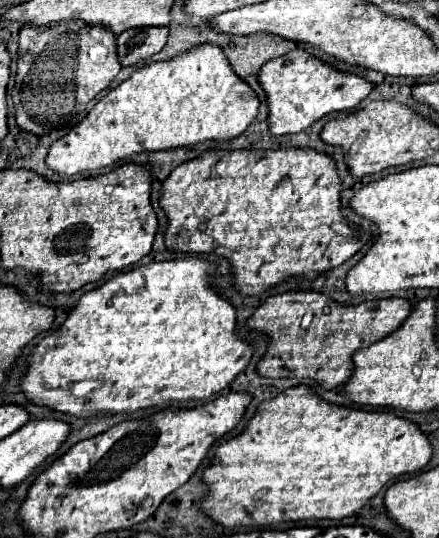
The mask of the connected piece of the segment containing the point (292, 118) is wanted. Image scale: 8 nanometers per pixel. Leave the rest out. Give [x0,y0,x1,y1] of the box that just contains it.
[257,49,373,135]

